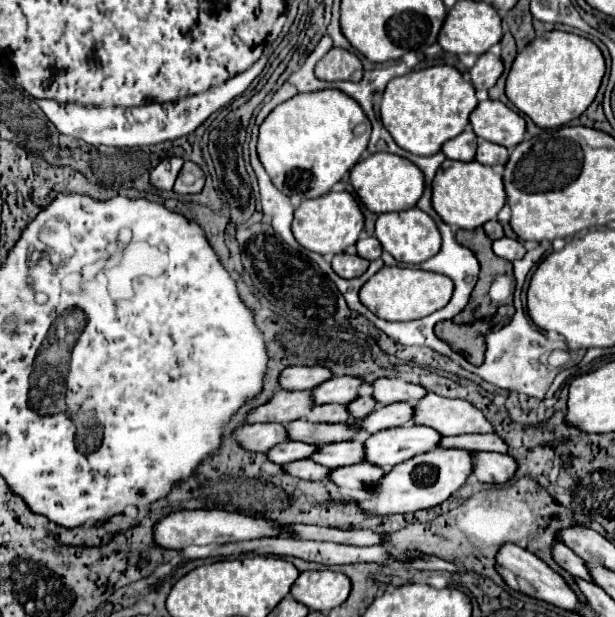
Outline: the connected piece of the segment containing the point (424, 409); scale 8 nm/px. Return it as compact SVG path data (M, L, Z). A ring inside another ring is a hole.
M434 392L424 394L414 402L414 424L436 428L444 436L484 434L494 432L484 414L466 400L444 398Z

